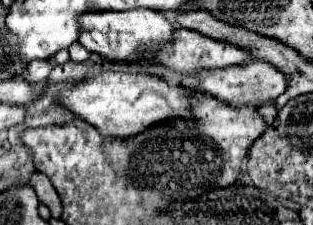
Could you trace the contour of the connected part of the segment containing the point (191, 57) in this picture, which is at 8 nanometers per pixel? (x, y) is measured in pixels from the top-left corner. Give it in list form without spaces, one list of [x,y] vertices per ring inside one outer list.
[[[178,28],[176,30],[176,46],[168,50],[168,58],[164,58],[164,66],[174,68],[176,72],[200,70],[200,66],[230,66],[242,64],[252,58],[252,52],[222,40],[208,38],[196,30]]]

